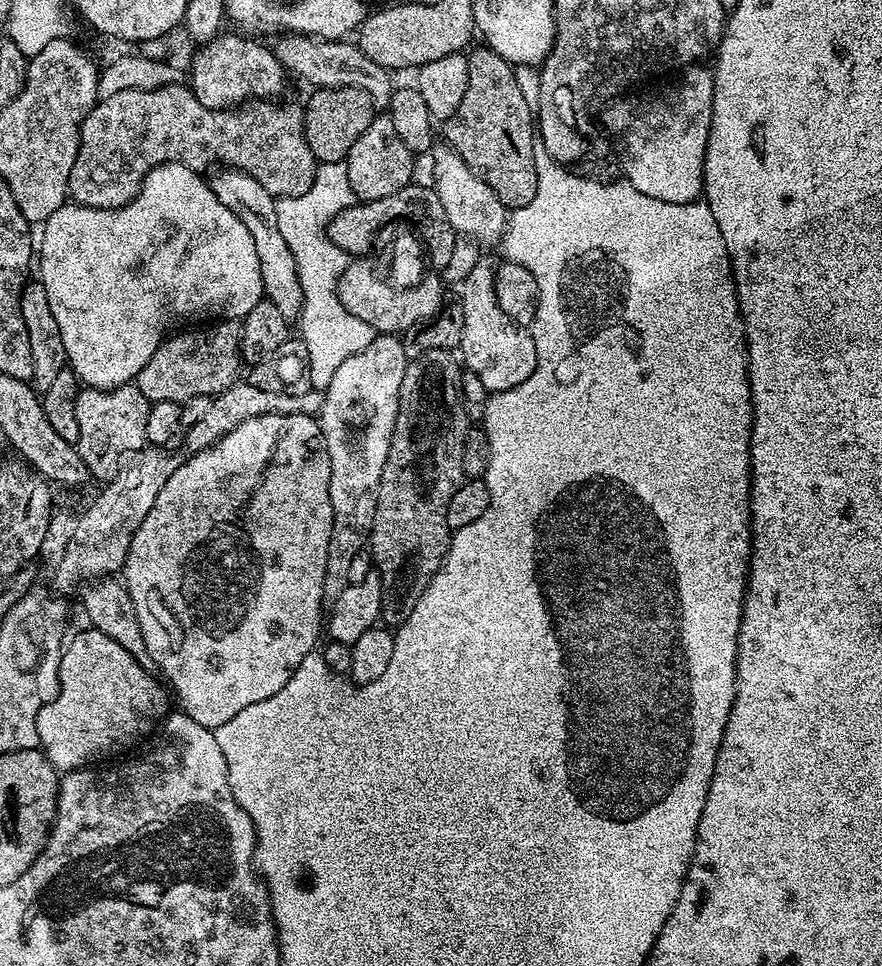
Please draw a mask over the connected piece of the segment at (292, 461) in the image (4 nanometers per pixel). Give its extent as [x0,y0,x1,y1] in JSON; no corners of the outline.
[122,414,332,730]

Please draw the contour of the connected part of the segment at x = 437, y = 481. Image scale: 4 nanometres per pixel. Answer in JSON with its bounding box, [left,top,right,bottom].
[367,348,470,626]

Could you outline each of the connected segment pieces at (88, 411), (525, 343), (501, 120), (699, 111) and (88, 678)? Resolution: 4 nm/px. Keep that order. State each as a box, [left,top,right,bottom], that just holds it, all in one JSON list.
[[75,385,152,484],[458,262,536,394],[443,47,538,210],[607,66,714,204],[36,626,170,774]]

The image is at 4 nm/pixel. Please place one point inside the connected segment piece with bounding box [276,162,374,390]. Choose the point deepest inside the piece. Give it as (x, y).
(331, 334)

